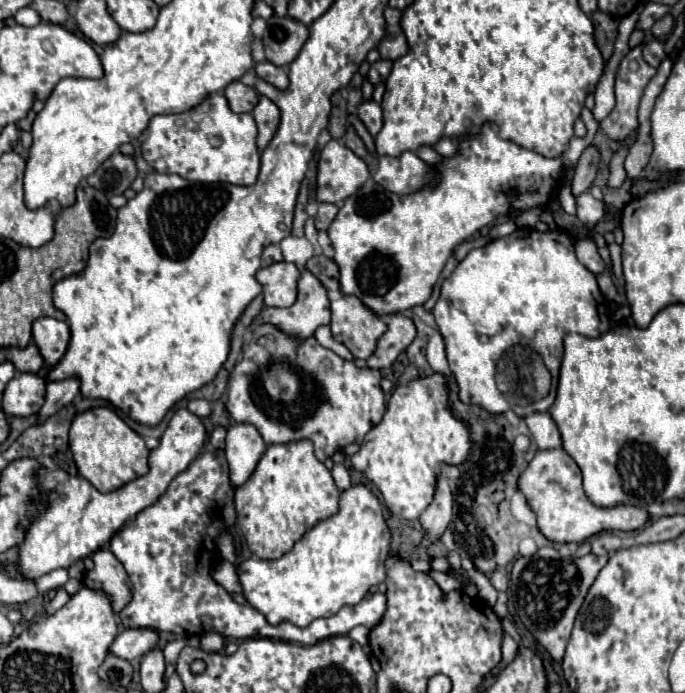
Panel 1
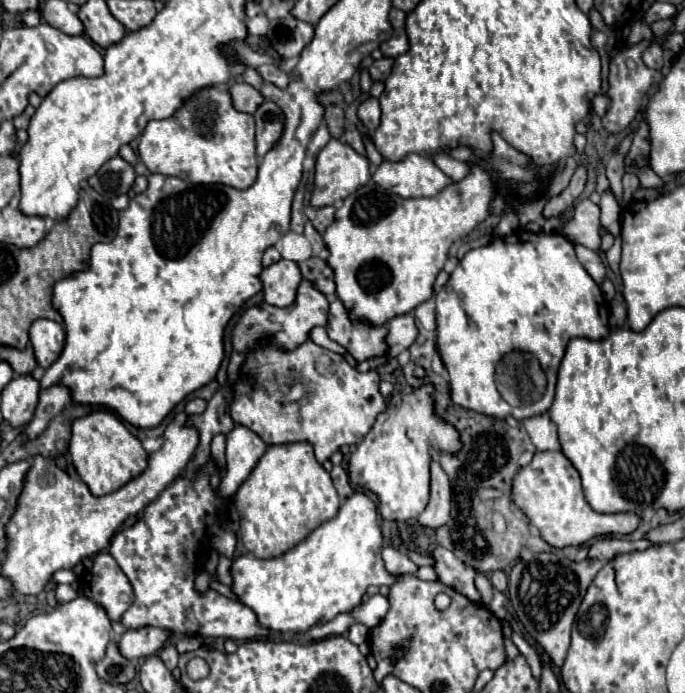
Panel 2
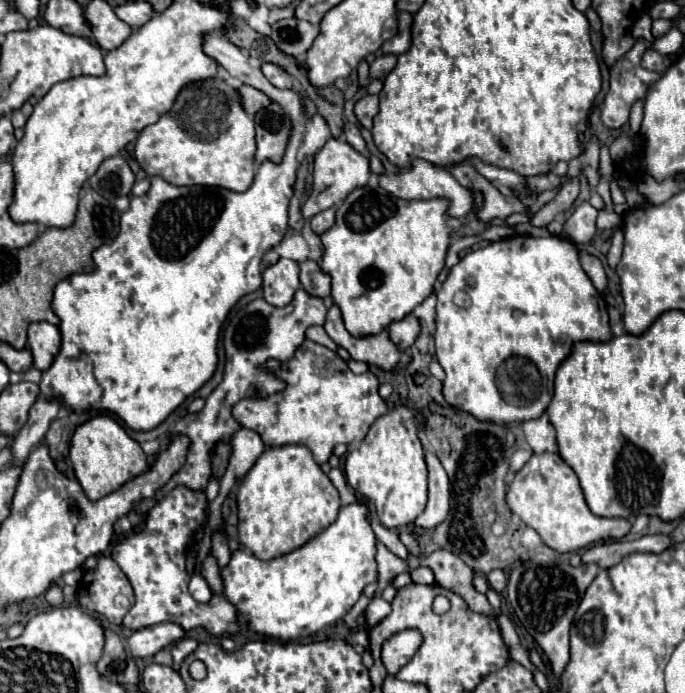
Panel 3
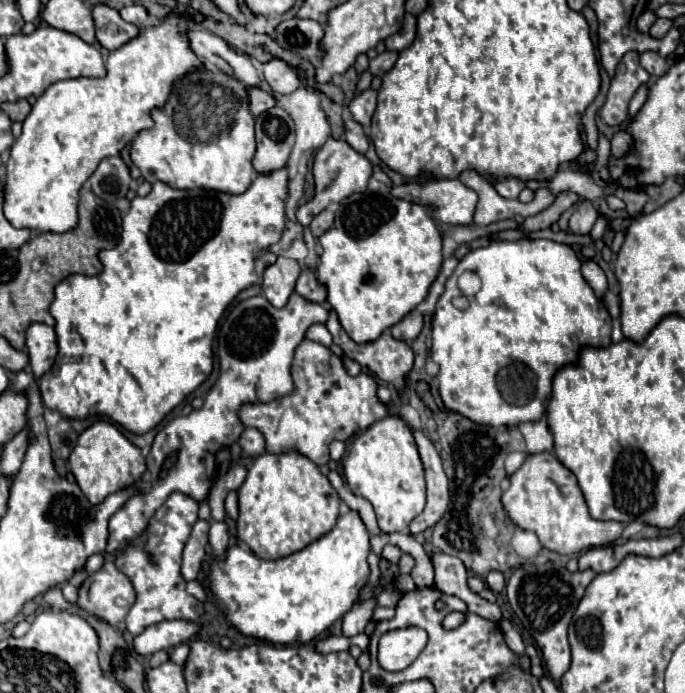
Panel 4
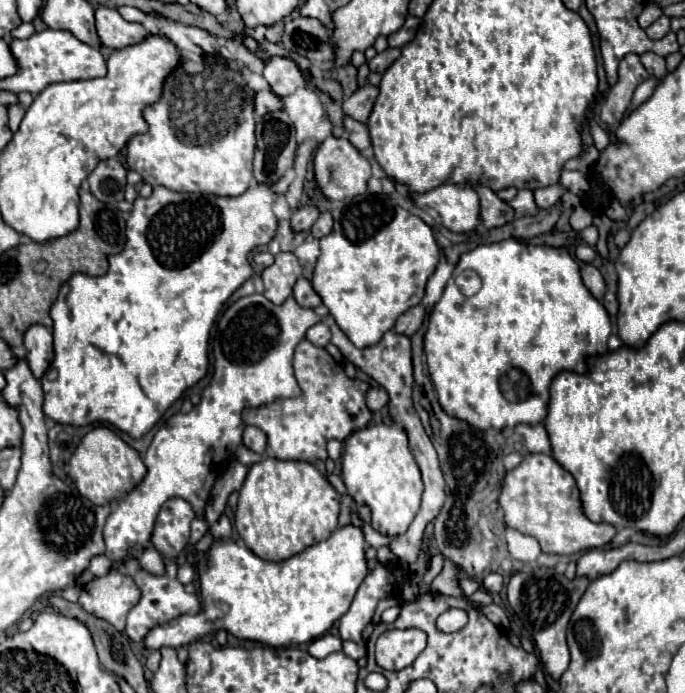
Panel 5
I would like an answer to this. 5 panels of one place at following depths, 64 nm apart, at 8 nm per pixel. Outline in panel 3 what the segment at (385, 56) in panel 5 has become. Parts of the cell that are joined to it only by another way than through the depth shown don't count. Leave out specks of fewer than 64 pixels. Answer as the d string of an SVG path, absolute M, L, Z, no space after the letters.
M396 54L378 56L378 58L370 64L370 78L380 78L380 80L384 80L394 66L396 66Z

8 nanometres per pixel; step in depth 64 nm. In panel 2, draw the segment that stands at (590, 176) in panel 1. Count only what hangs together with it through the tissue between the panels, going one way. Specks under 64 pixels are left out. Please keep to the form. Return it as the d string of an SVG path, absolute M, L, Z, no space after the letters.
M578 166L578 170L572 176L570 184L558 196L548 200L548 204L542 210L542 218L552 218L552 216L558 216L558 214L566 212L576 202L576 198L582 194L584 184L586 184L586 168Z

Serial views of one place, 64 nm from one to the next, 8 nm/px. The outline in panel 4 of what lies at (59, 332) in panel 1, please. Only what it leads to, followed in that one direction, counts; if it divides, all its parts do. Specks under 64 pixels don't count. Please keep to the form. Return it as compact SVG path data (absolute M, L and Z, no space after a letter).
M32 324L26 330L26 348L28 348L28 360L30 368L36 378L40 378L44 372L48 372L56 360L58 346L56 346L56 334L54 328L46 324Z

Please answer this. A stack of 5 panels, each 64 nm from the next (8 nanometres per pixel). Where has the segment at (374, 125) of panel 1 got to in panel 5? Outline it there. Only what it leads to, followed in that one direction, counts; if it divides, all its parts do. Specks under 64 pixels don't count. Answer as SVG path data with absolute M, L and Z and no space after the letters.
M366 84L358 88L346 102L344 102L344 112L352 116L358 122L368 122L368 116L372 112L374 100L378 98L378 88L372 84Z

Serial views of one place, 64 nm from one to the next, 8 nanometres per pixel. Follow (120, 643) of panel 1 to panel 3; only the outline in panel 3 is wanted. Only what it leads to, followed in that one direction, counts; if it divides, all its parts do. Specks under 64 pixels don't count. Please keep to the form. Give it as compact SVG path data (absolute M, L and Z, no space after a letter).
M162 622L162 624L154 624L148 628L142 628L138 632L132 632L128 642L130 654L134 658L146 658L146 656L154 656L158 650L178 642L180 638L184 638L186 630L178 624L172 622Z

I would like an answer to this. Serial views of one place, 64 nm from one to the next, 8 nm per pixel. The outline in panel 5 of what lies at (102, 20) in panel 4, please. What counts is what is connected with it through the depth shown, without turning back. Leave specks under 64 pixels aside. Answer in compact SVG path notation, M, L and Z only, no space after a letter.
M114 8L96 10L96 30L102 44L108 48L132 46L150 36L150 32L142 24L126 22Z

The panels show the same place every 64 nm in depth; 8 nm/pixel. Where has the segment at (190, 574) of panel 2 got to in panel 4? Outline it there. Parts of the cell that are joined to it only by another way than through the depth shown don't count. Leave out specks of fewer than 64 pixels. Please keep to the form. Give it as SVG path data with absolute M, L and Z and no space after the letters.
M174 492L168 496L164 506L160 506L150 520L146 530L146 540L142 546L128 546L126 550L116 554L116 568L130 578L136 590L136 602L126 616L126 628L132 636L142 634L148 626L158 624L162 620L198 620L204 614L202 602L186 592L186 582L180 574L182 550L190 536L192 524L198 520L198 502L190 496Z

